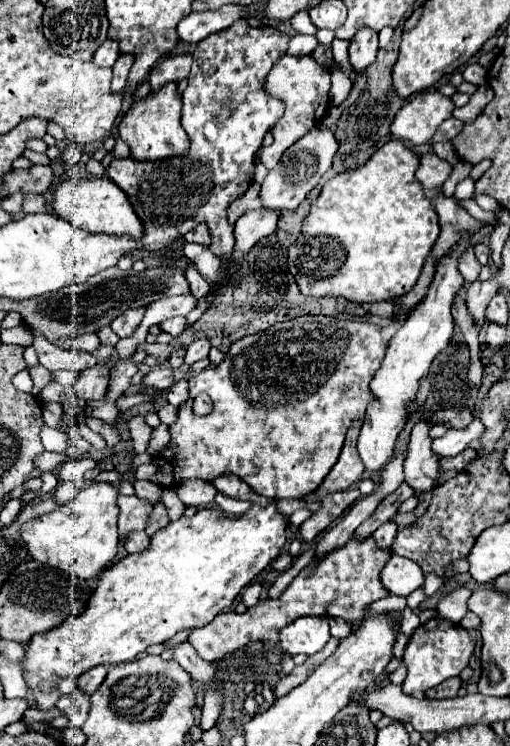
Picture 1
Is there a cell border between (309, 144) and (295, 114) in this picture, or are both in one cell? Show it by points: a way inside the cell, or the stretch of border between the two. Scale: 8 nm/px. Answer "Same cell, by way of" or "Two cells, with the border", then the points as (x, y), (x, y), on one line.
Two cells, with the border (269, 170), (276, 167), (288, 147), (297, 143), (298, 139), (309, 133), (310, 129), (314, 128), (314, 125), (321, 123)

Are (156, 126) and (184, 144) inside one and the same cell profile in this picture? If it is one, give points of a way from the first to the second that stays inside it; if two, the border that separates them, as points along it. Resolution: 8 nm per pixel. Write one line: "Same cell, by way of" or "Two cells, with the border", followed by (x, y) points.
Same cell, by way of (177, 139)

